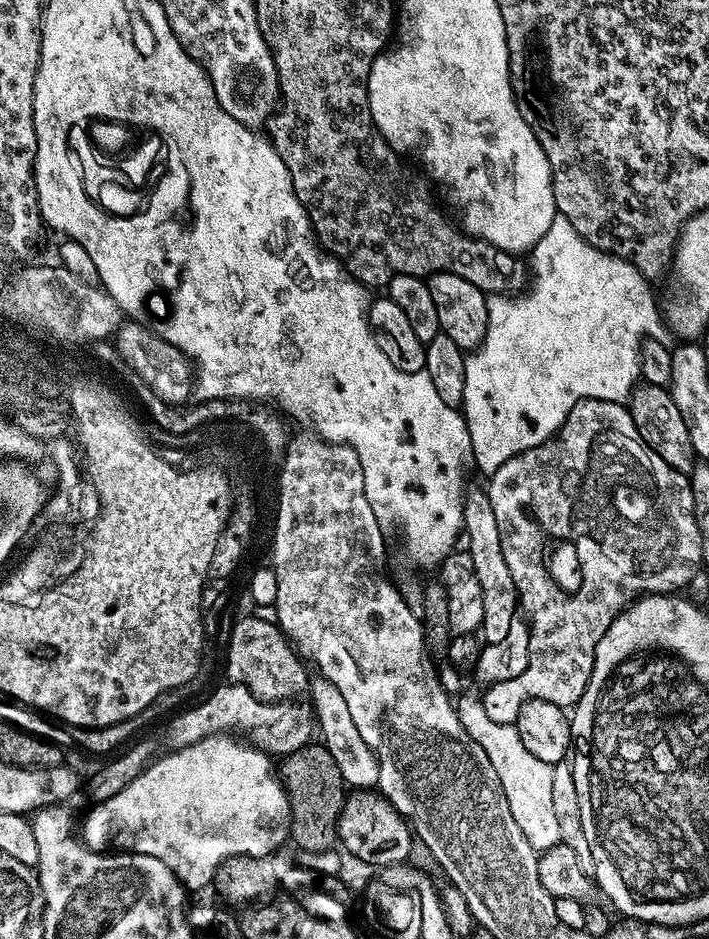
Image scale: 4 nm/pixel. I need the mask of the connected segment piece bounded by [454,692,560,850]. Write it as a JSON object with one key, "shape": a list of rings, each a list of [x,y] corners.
{"shape":[[[468,692],[460,701],[455,701],[454,707],[466,734],[470,734],[470,738],[474,738],[474,742],[486,750],[490,766],[498,770],[498,782],[502,782],[502,790],[506,790],[510,814],[514,814],[514,822],[518,822],[522,834],[526,834],[526,842],[530,842],[530,846],[537,850],[559,844],[558,818],[554,815],[554,801],[550,795],[553,765],[542,762],[542,758],[534,758],[534,754],[526,750],[515,724],[492,721],[486,715],[481,697]]]}

